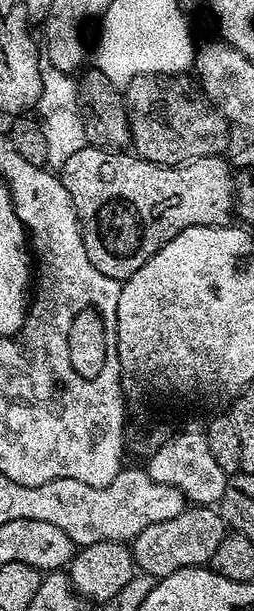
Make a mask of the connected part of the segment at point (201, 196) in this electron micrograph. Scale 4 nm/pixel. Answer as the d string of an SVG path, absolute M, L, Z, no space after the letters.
M86 145L79 149L77 153L71 154L66 163L59 167L60 181L71 197L77 220L81 222L83 245L87 249L87 257L91 257L91 265L95 265L95 269L99 269L99 273L118 281L129 279L131 273L135 273L135 269L139 269L158 249L163 245L167 245L167 241L171 241L171 237L183 233L183 229L191 229L192 227L227 227L230 226L231 220L235 215L233 209L233 200L235 198L233 168L228 158L216 155L215 157L196 159L190 163L179 163L176 167L165 167L162 163L148 163L147 160L138 157L136 154L128 153L129 155L124 155L125 153L121 149L106 149Z

